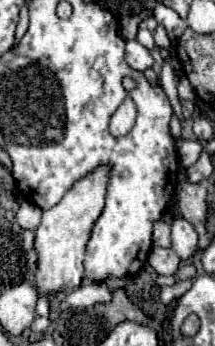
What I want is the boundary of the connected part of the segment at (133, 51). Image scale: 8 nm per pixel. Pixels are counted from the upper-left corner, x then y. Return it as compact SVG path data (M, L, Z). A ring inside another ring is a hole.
M136 40L126 42L126 62L134 70L146 70L146 68L150 68L154 64L150 52Z

